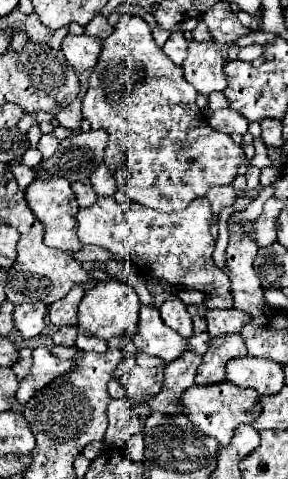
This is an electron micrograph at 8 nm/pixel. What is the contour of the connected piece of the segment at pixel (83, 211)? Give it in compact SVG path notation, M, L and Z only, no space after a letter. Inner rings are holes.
M98 196L92 206L80 208L76 220L82 244L98 244L114 258L136 264L150 278L170 282L172 286L196 288L206 294L230 294L228 276L212 260L216 240L210 234L212 214L208 198L194 200L186 210L161 213L134 202L120 204L114 196Z

